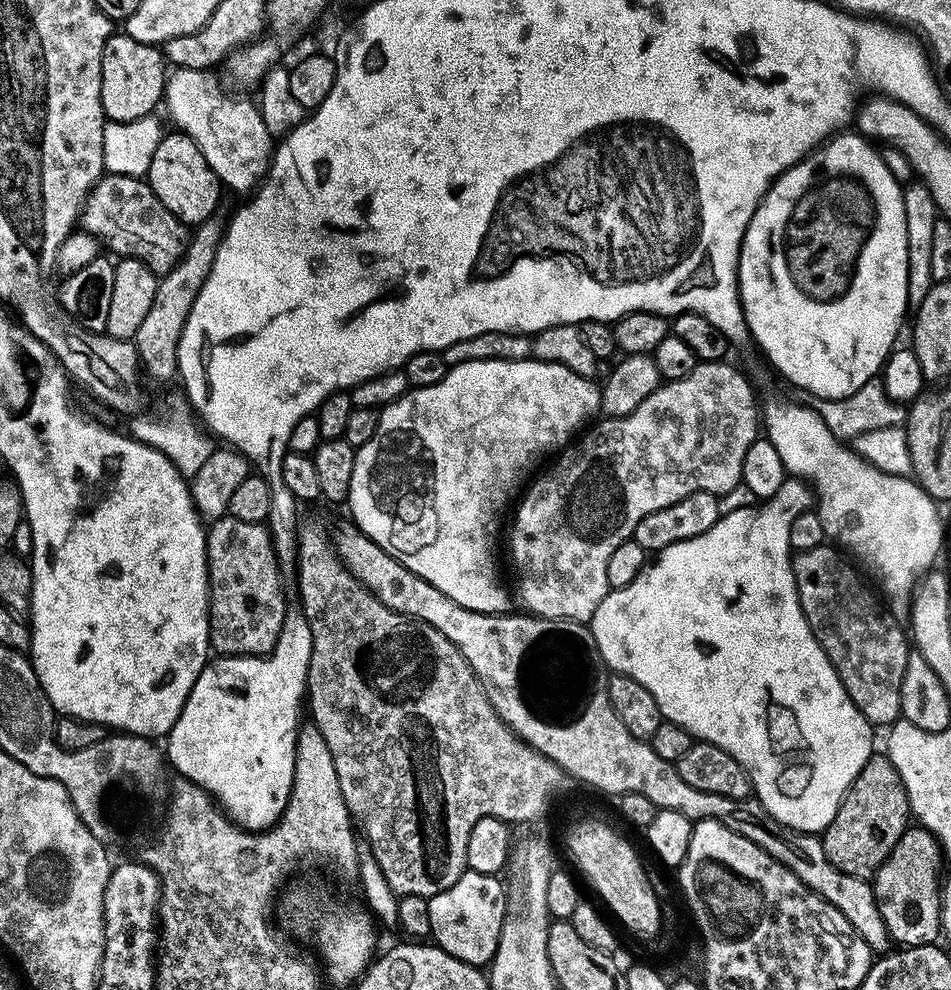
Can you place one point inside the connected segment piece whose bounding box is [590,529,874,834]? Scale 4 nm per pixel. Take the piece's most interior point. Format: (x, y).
(714, 628)

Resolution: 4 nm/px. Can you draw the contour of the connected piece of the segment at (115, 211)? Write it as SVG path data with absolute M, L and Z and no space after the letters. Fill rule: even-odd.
M108 174L97 182L96 189L89 194L88 201L84 203L82 228L89 236L95 236L107 251L109 248L113 257L142 262L158 278L168 276L174 271L186 254L190 239L189 225L183 224L174 214L170 214L170 210L166 210L166 206L162 206L147 179L135 176Z

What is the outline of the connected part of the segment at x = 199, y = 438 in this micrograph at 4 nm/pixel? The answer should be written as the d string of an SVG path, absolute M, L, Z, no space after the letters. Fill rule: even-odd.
M174 384L162 400L160 418L150 418L148 414L140 414L131 419L129 435L140 444L150 445L156 448L164 456L170 458L170 462L175 466L184 478L191 480L207 463L207 459L212 458L218 450L217 441L206 435L200 427L198 418L193 410L183 385Z

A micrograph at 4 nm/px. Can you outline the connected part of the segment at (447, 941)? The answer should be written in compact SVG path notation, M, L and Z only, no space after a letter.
M467 871L456 876L454 886L450 886L450 890L438 894L433 900L429 900L431 939L441 950L467 964L491 965L498 950L498 942L502 938L502 926L508 913L509 893L506 890L504 892L502 881L500 876L487 876Z

